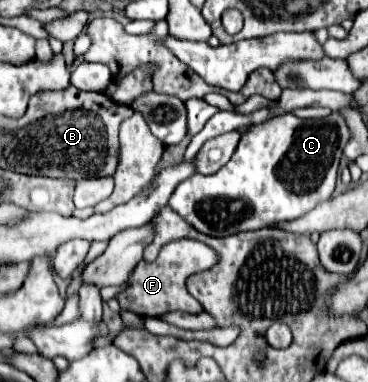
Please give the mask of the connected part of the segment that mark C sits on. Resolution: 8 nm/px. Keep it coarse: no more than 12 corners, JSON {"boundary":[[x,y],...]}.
{"boundary":[[278,115],[168,205],[226,237],[332,197],[352,131]]}

